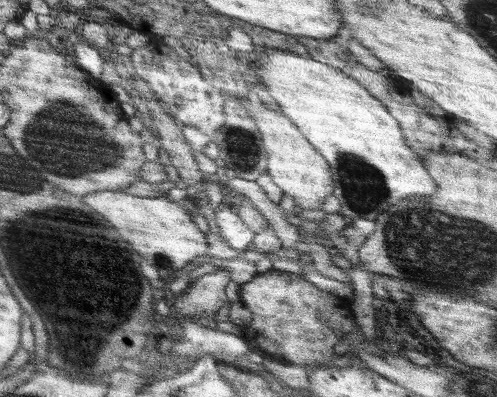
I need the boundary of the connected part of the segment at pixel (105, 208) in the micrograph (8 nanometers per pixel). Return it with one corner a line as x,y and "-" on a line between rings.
117,189
91,192
82,198
115,227
116,234
128,242
140,258
148,258
148,262
156,266
160,279
166,283
173,278
174,272
184,268
194,258
207,258
206,234
198,229
188,211
167,196
140,197

